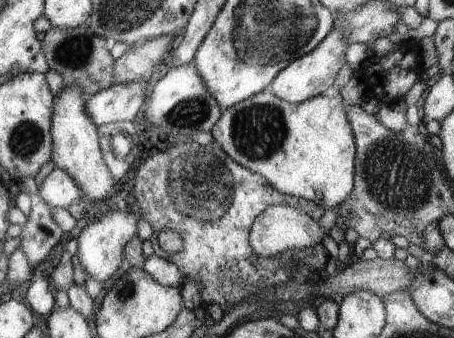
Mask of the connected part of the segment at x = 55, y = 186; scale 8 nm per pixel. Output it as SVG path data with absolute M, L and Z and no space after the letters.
M55 168L38 186L39 199L52 208L67 208L82 201L82 190L68 173Z

